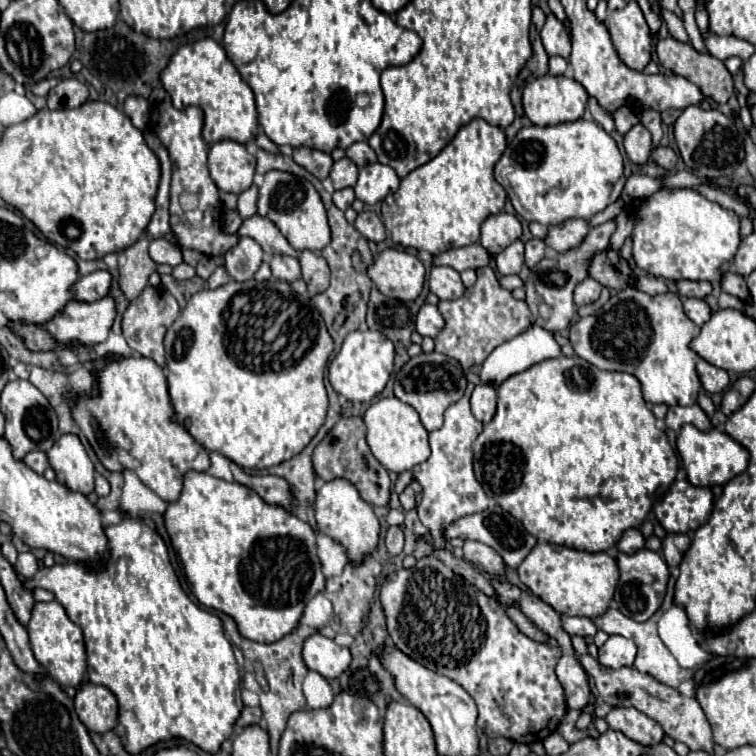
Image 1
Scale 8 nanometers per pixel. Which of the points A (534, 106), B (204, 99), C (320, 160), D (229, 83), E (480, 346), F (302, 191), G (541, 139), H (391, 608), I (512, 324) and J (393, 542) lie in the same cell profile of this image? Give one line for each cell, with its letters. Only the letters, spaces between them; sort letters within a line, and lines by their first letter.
A
B D
C
E I
F
G
H
J

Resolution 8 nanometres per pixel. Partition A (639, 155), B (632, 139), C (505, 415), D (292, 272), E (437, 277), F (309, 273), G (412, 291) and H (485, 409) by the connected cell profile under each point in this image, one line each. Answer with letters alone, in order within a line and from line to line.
A B
C
D
E
F
G
H

